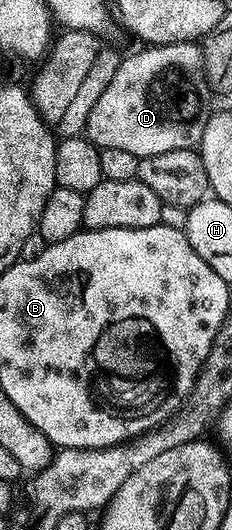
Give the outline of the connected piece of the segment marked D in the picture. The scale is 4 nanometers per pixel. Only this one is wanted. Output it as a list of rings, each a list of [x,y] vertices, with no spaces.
[[[178,40],[171,44],[157,44],[144,48],[137,56],[124,56],[110,86],[102,90],[102,98],[90,110],[87,139],[97,148],[127,150],[135,156],[153,156],[166,150],[192,148],[204,133],[205,117],[200,116],[200,84],[202,88],[203,53],[199,43]]]

